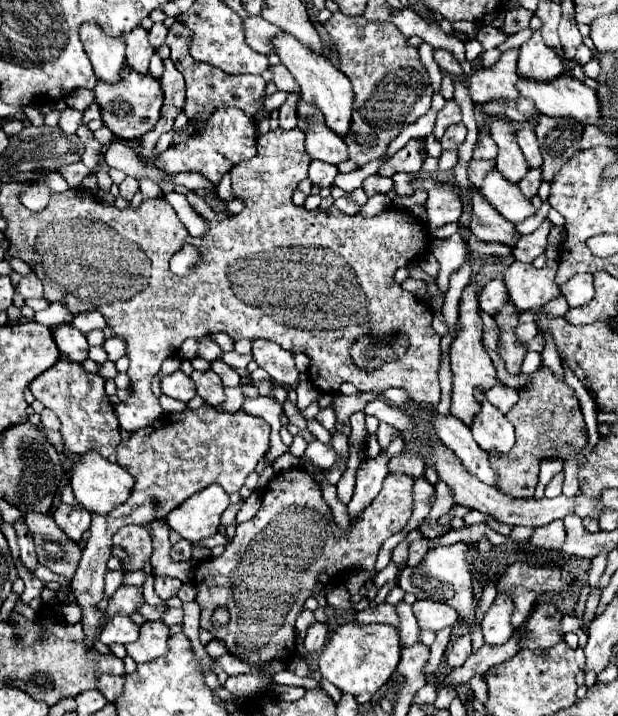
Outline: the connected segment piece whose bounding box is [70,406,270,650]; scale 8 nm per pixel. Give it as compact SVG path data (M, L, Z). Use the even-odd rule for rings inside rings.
M212 406L188 410L182 414L162 414L154 424L132 432L130 440L122 440L116 448L117 463L126 466L136 482L126 504L110 510L106 516L92 514L90 538L80 558L76 576L70 582L70 590L82 608L82 628L86 634L86 648L94 650L94 638L100 632L104 612L98 608L104 598L104 574L106 562L112 554L112 536L126 524L146 526L156 518L164 518L168 512L178 508L186 498L204 490L210 484L220 484L226 494L240 492L244 480L254 472L256 464L268 452L270 424L266 420L234 412L224 414Z

